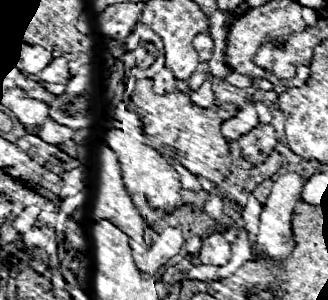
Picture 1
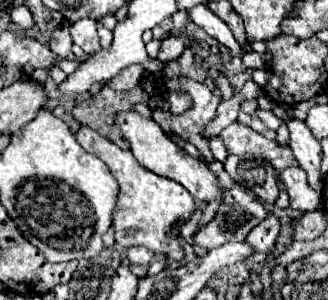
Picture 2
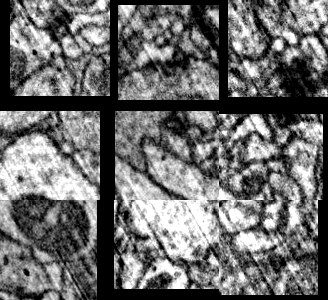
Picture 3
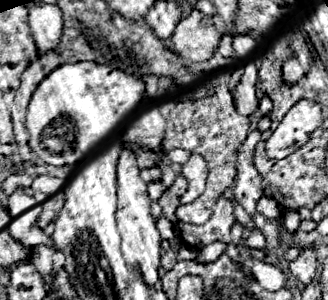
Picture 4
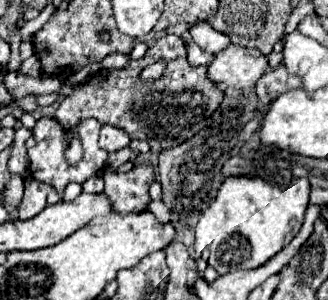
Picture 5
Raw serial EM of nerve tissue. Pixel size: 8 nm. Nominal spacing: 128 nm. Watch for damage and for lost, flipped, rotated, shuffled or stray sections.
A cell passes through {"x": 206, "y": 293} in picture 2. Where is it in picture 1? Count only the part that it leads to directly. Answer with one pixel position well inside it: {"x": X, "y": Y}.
{"x": 56, "y": 73}

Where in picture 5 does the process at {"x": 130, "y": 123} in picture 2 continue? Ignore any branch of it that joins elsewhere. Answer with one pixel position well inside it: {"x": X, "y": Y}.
{"x": 55, "y": 224}

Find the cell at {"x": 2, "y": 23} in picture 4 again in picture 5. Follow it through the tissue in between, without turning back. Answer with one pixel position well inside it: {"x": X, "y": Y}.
{"x": 298, "y": 282}

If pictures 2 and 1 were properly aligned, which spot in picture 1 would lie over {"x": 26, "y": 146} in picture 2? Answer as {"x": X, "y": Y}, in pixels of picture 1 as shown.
{"x": 106, "y": 295}

